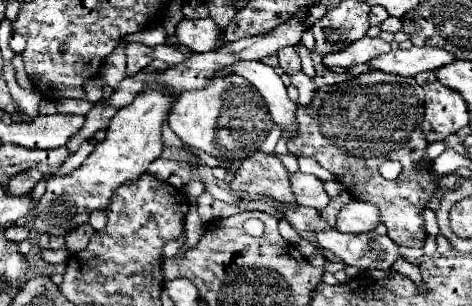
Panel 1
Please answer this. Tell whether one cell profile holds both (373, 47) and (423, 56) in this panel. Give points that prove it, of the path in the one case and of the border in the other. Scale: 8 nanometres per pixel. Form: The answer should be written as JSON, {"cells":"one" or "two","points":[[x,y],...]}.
{"cells":"two","points":[[367,64],[371,59],[377,58],[377,55],[390,53],[391,51],[396,51],[397,49],[400,49]]}

